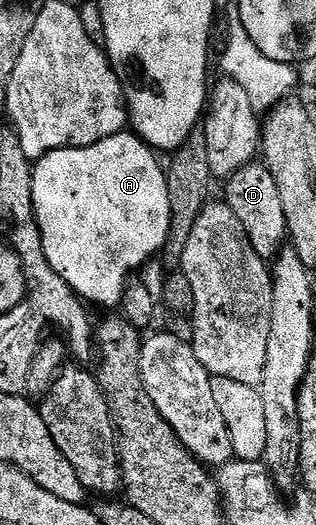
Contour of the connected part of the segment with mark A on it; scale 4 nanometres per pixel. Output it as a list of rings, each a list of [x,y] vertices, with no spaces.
[[[126,131],[99,139],[99,143],[87,147],[56,149],[33,165],[31,195],[43,255],[82,302],[90,306],[102,305],[109,309],[105,311],[116,310],[134,274],[164,250],[171,231],[171,204],[166,170],[157,162],[157,157],[146,141]]]

